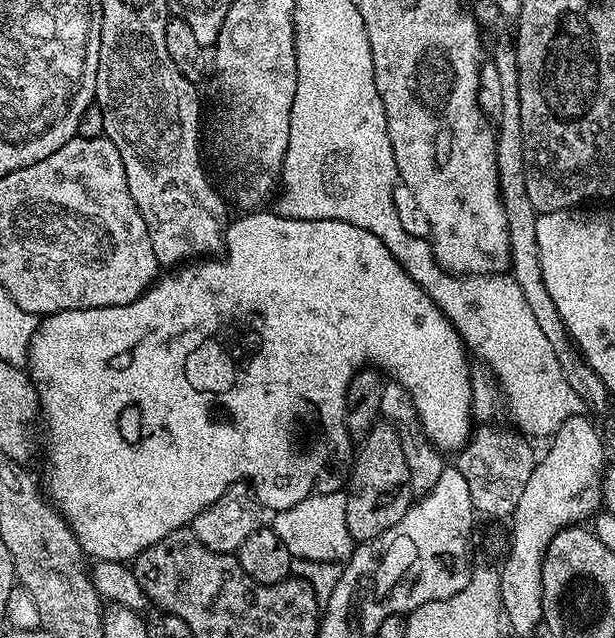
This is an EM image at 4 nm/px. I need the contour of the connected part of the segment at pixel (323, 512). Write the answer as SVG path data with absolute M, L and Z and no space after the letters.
M343 491L312 493L293 507L278 510L269 525L281 539L281 543L285 543L292 558L342 562L350 558L355 546L345 523L346 501L347 493Z

